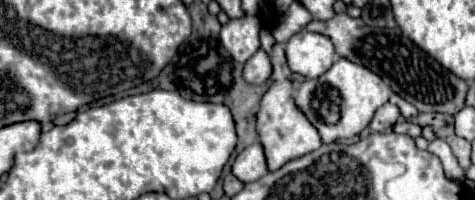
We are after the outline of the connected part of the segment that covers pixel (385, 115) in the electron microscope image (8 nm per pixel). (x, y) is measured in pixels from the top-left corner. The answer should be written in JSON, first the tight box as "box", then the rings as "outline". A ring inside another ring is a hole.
{"box":[370,103,400,131],"outline":[[[384,103],[376,111],[376,115],[374,115],[372,123],[370,123],[370,129],[372,131],[386,131],[398,121],[398,117],[400,117],[400,109],[396,105],[392,105],[392,103]]]}

